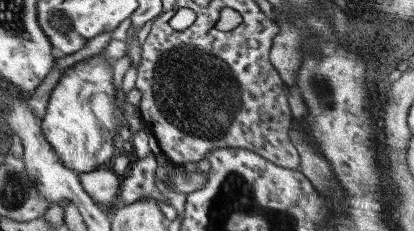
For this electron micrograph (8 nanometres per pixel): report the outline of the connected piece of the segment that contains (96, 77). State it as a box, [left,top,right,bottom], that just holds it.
[40,54,122,173]

